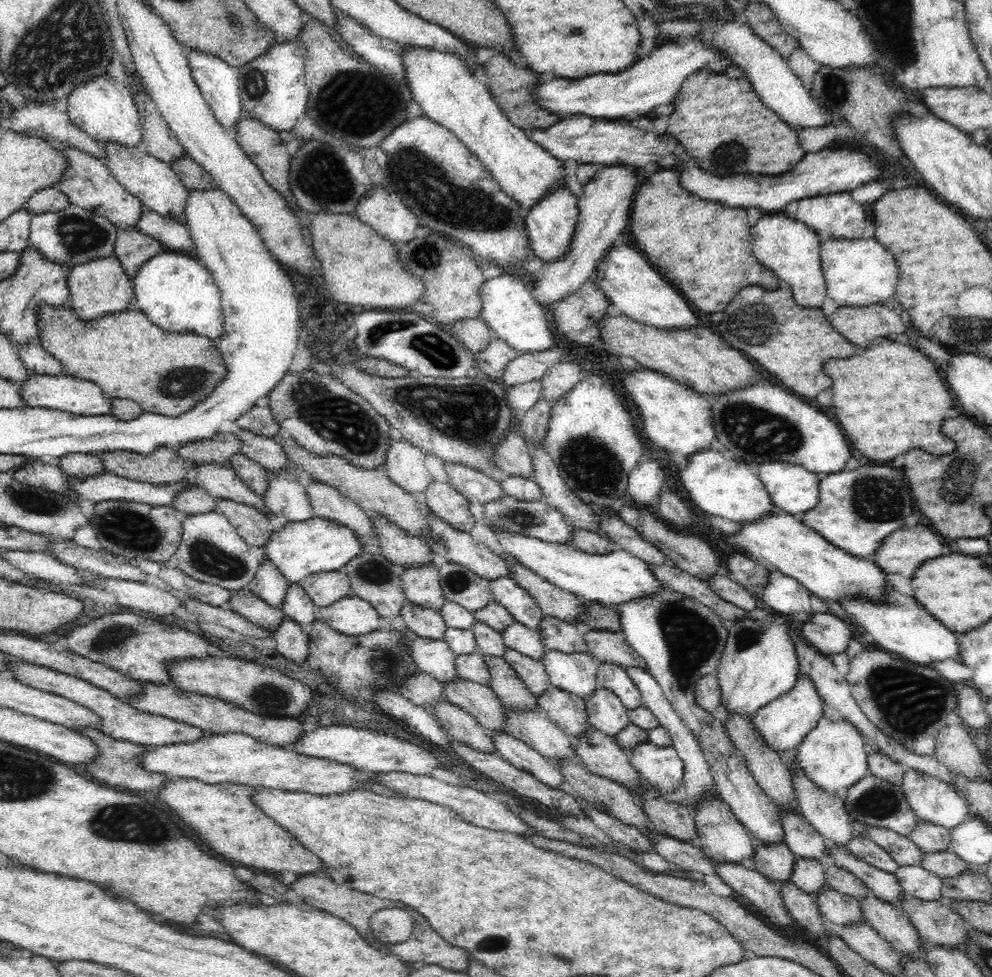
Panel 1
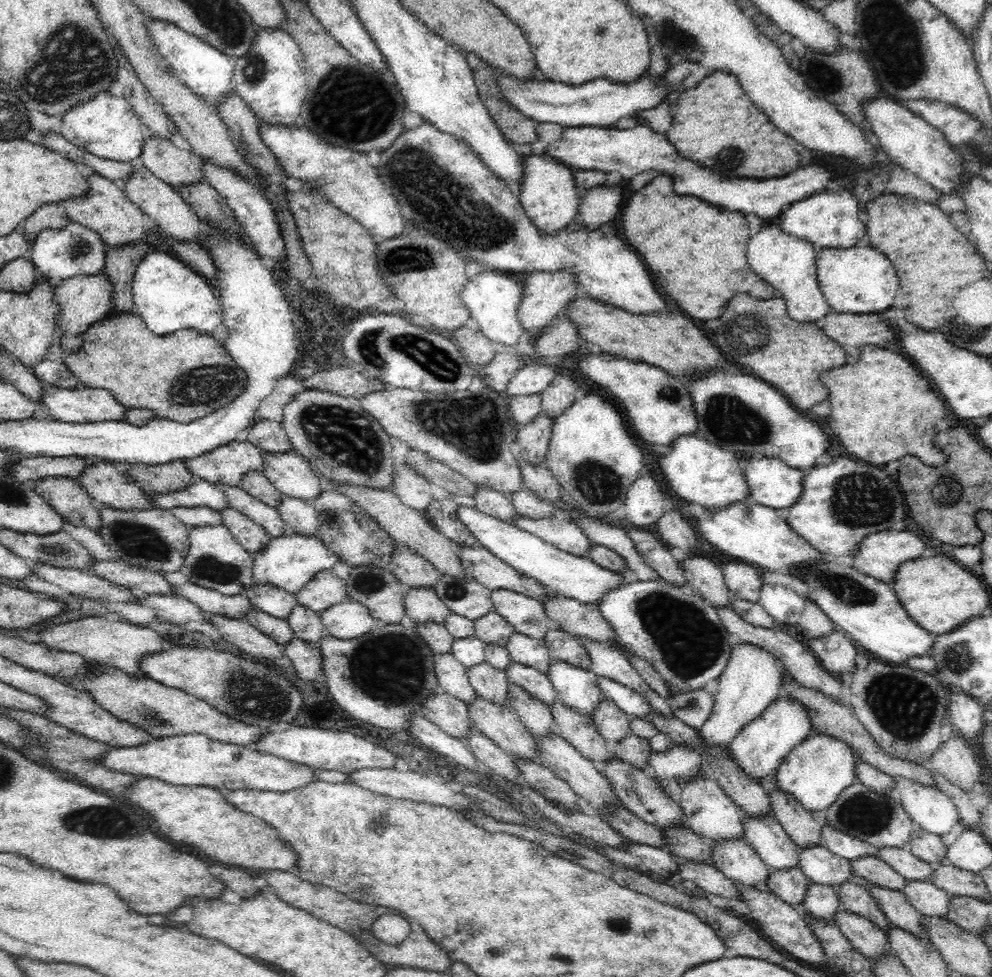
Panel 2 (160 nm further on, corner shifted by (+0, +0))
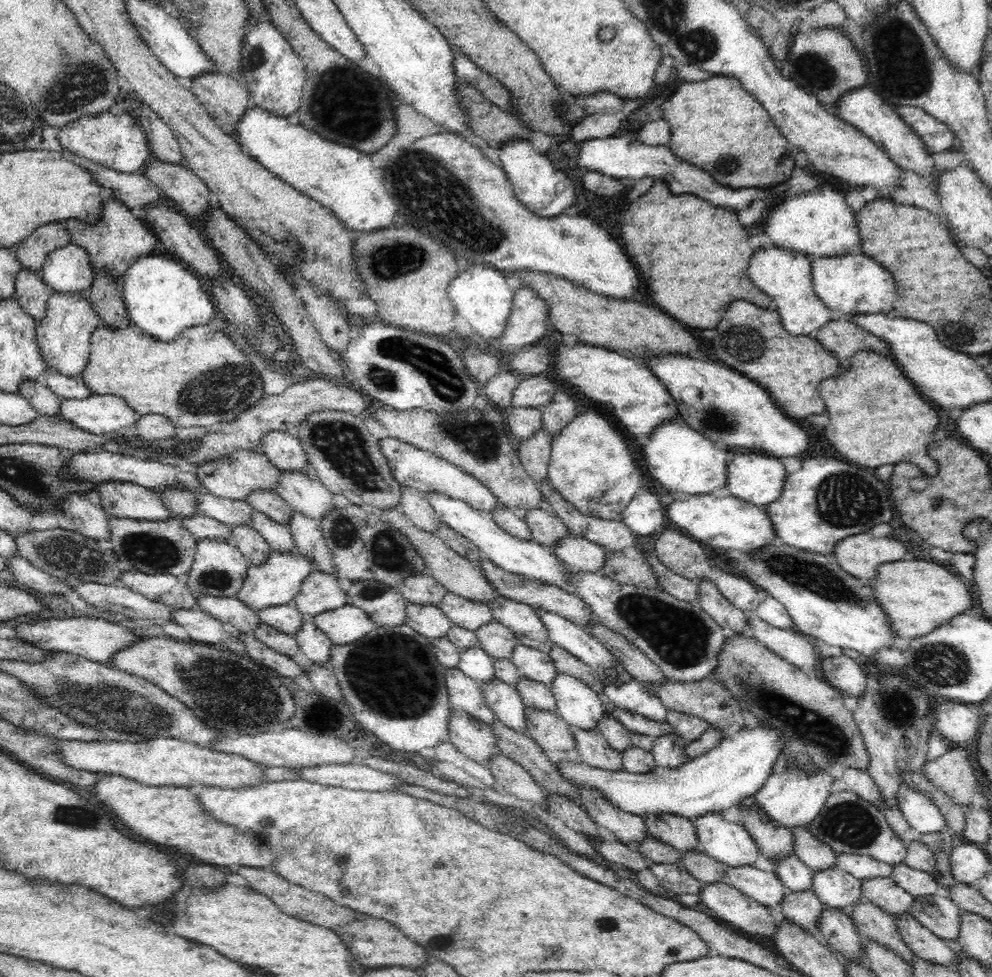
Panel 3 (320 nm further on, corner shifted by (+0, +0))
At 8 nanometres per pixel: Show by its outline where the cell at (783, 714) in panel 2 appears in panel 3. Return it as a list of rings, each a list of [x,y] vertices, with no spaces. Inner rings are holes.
[[[761,722],[765,729],[742,728],[729,732],[712,750],[701,754],[682,766],[666,768],[656,766],[646,774],[634,774],[594,768],[584,762],[561,759],[555,767],[570,783],[599,790],[604,798],[624,812],[638,816],[648,814],[675,814],[686,819],[698,819],[700,814],[722,812],[753,796],[771,775],[771,768],[784,744],[779,731]]]

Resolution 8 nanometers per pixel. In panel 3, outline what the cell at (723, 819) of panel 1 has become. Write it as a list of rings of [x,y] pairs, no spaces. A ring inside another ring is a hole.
[[[728,866],[722,881],[741,891],[766,907],[780,906],[787,888],[773,872],[766,872],[752,866]]]

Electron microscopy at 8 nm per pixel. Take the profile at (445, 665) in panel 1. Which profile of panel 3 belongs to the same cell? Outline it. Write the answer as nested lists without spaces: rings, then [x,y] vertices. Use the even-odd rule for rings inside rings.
[[[458,667],[446,668],[445,680],[451,708],[463,710],[472,718],[492,727],[495,714],[484,700],[481,684],[465,676]]]

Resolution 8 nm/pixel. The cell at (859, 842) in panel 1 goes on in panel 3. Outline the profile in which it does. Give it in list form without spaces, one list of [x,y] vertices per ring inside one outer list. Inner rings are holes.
[[[874,876],[874,878],[862,880],[862,896],[867,902],[879,906],[894,918],[908,914],[915,900],[911,894],[885,876]]]

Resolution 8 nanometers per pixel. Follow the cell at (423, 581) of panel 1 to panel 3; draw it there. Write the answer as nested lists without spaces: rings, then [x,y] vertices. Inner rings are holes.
[[[412,605],[406,606],[405,624],[429,641],[447,636],[453,623],[436,606]]]

